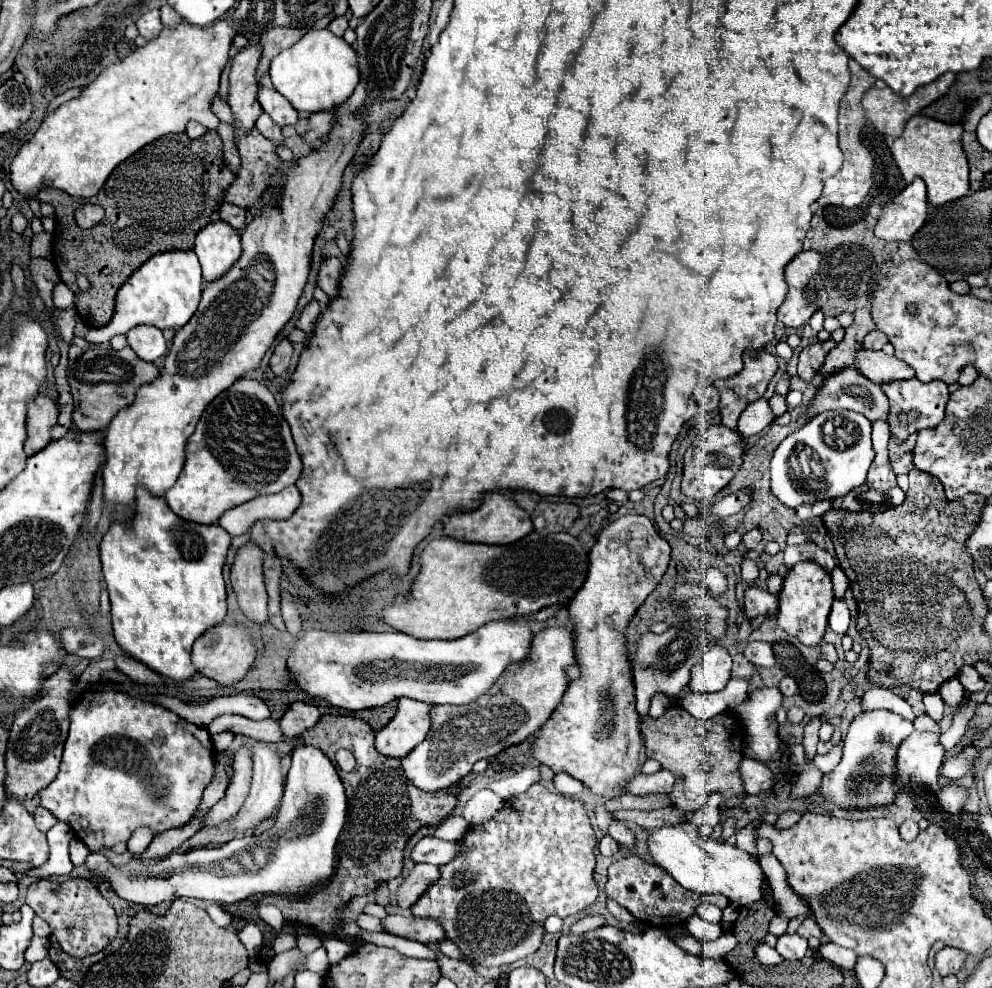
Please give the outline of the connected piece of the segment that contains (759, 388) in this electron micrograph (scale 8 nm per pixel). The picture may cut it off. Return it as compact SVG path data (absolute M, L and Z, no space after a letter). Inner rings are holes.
M745 350L743 364L745 366L739 374L713 382L721 394L721 422L729 428L737 426L737 418L747 404L765 394L767 384L777 372L777 358L767 350Z

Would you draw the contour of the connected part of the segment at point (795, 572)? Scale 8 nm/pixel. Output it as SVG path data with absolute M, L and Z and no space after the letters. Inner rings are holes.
M799 562L793 566L787 576L783 590L779 594L779 612L777 624L791 636L799 638L807 646L815 646L827 628L827 616L833 604L833 584L831 576L815 562Z

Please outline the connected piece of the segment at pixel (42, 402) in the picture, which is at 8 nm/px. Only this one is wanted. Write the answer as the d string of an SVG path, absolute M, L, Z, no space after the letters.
M37 396L29 402L27 412L27 440L25 440L25 454L33 456L41 452L53 438L51 428L57 426L57 406L47 396Z

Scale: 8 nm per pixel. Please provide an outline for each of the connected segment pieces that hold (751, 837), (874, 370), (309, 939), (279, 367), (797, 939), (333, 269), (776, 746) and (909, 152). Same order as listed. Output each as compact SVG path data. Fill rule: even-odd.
M753 822L747 824L745 828L741 828L737 834L735 834L735 846L749 852L749 854L757 854L755 850L755 834L753 834Z
M859 350L854 365L863 376L867 376L875 384L913 378L913 368L909 364L895 356L887 356L881 350Z
M303 934L297 938L297 948L303 952L303 954L311 954L313 950L317 950L321 946L321 940L317 936L309 936L309 934Z
M281 340L271 356L271 370L275 376L283 376L291 364L291 356L293 356L293 344L289 340Z
M783 934L777 938L777 952L785 960L801 960L807 952L807 940L799 934Z
M327 258L327 260L321 264L319 278L317 278L317 286L319 286L323 292L327 292L331 298L337 298L343 270L345 270L345 266L341 264L341 260L337 260L337 258Z
M759 688L749 692L735 714L745 728L745 756L761 764L781 760L781 740L777 736L775 712L783 704L783 694L777 688Z
M913 116L899 138L891 138L891 136L885 138L901 170L903 180L909 184L917 176L923 178L923 182L927 184L927 200L933 206L957 200L971 192L969 166L967 166L965 152L961 148L961 130L963 130L961 124L945 124L929 116Z

